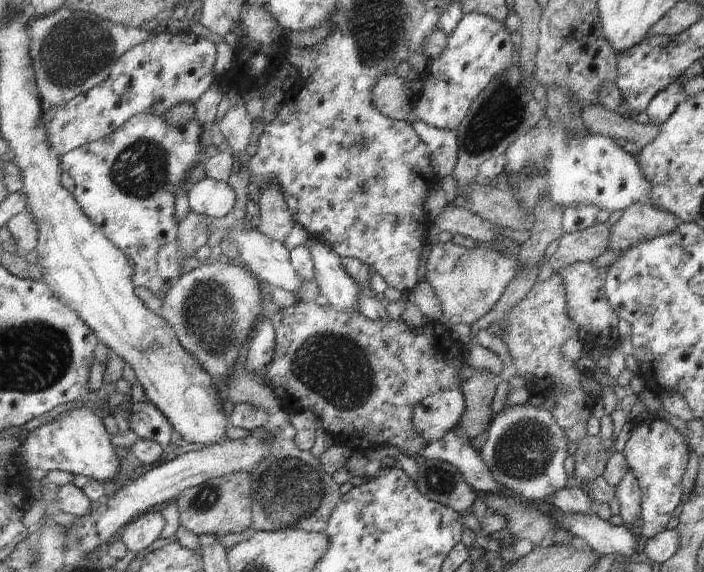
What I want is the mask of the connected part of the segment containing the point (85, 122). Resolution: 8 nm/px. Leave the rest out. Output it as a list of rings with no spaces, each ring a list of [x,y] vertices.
[[[191,31],[176,34],[160,32],[151,35],[147,42],[138,44],[135,48],[131,48],[129,52],[123,54],[113,66],[109,78],[99,86],[94,86],[87,92],[75,96],[71,102],[67,102],[59,108],[51,108],[45,111],[43,120],[45,120],[45,128],[47,128],[51,154],[61,160],[67,152],[113,134],[137,114],[145,112],[145,114],[164,116],[177,104],[183,104],[183,102],[194,104],[217,81],[217,59],[217,45]]]

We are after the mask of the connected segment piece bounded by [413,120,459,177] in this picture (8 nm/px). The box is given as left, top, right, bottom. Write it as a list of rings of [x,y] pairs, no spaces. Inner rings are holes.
[[[419,120],[414,121],[413,126],[421,140],[431,150],[435,172],[439,174],[439,177],[452,175],[458,161],[458,133],[434,127]]]

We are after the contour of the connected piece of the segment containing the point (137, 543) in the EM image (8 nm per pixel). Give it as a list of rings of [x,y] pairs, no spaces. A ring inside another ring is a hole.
[[[149,511],[131,520],[122,530],[121,540],[135,553],[147,550],[157,542],[165,530],[167,522],[159,511]]]

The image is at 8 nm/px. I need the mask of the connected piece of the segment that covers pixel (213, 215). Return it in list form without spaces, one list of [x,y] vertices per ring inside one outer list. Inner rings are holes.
[[[200,175],[189,187],[188,204],[195,212],[207,214],[212,220],[222,220],[235,206],[235,192],[225,181]]]

